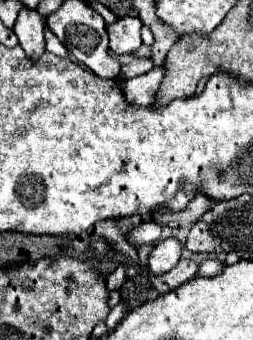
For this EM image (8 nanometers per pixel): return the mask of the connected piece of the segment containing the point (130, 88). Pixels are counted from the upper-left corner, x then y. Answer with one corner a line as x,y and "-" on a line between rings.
155,67
145,75
133,79
119,79
117,83
127,103
135,107
149,107
155,101
155,91
159,89
161,79
163,79
163,67

